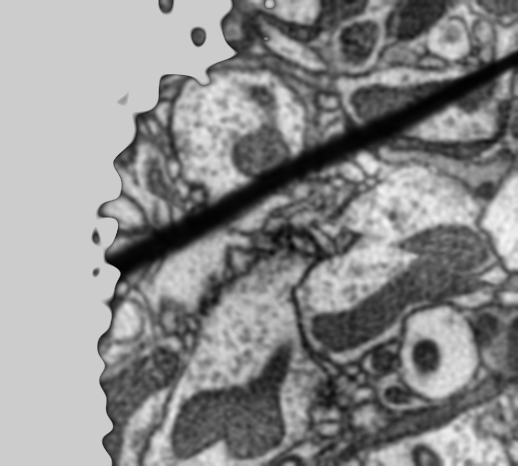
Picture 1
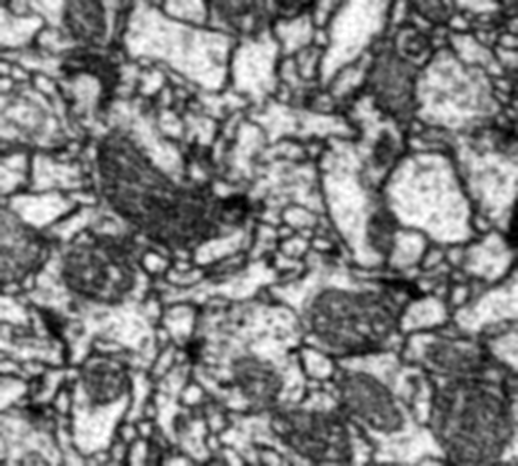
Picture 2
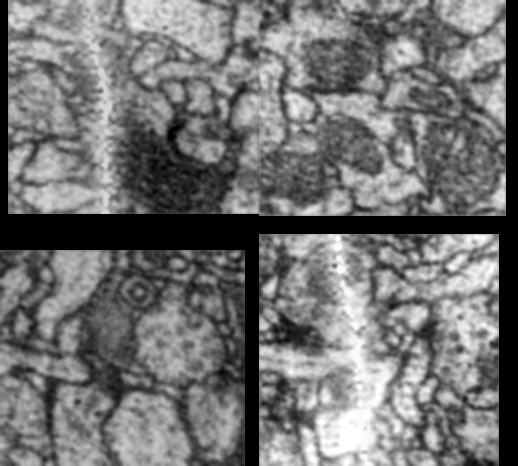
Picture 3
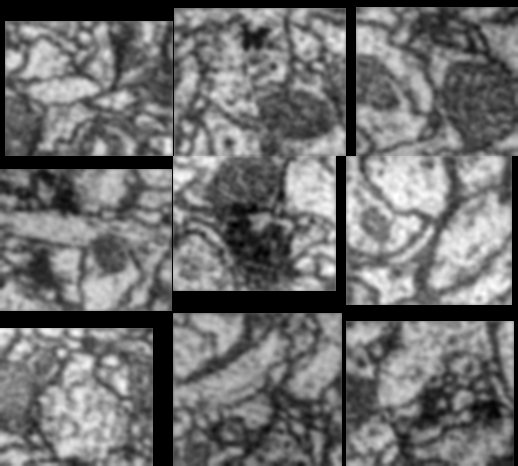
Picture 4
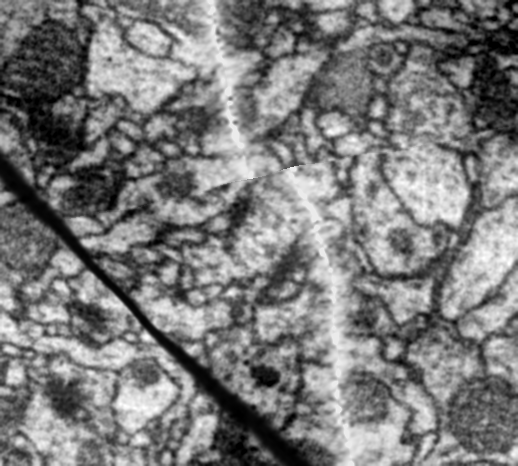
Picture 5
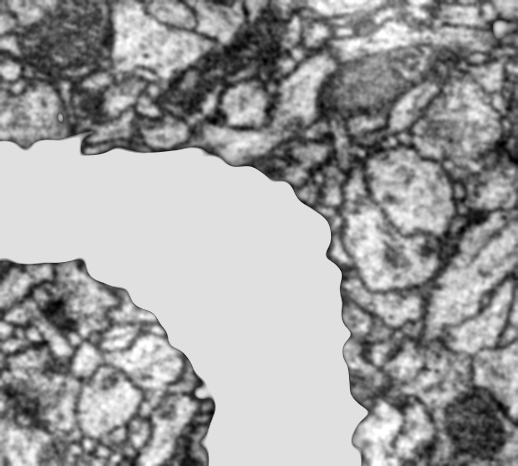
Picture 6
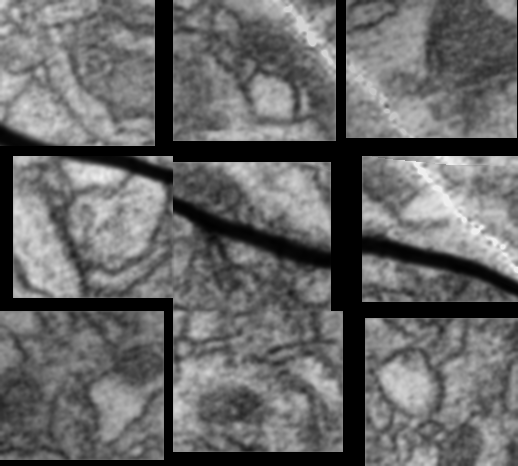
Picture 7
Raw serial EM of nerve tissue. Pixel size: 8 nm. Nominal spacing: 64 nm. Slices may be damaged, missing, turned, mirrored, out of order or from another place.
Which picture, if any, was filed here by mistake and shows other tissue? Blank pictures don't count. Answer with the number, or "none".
1

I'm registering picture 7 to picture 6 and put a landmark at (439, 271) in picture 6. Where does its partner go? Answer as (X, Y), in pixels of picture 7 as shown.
(70, 238)

